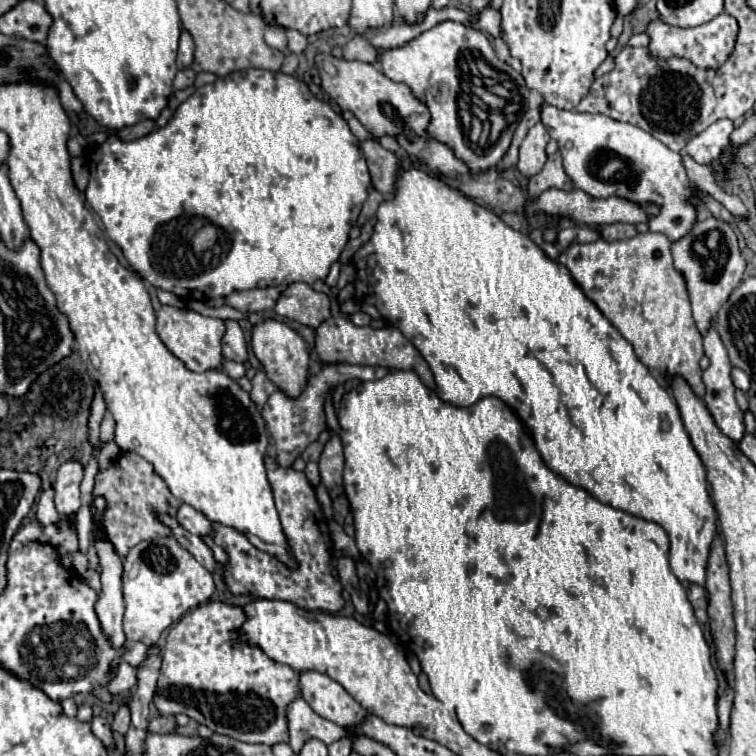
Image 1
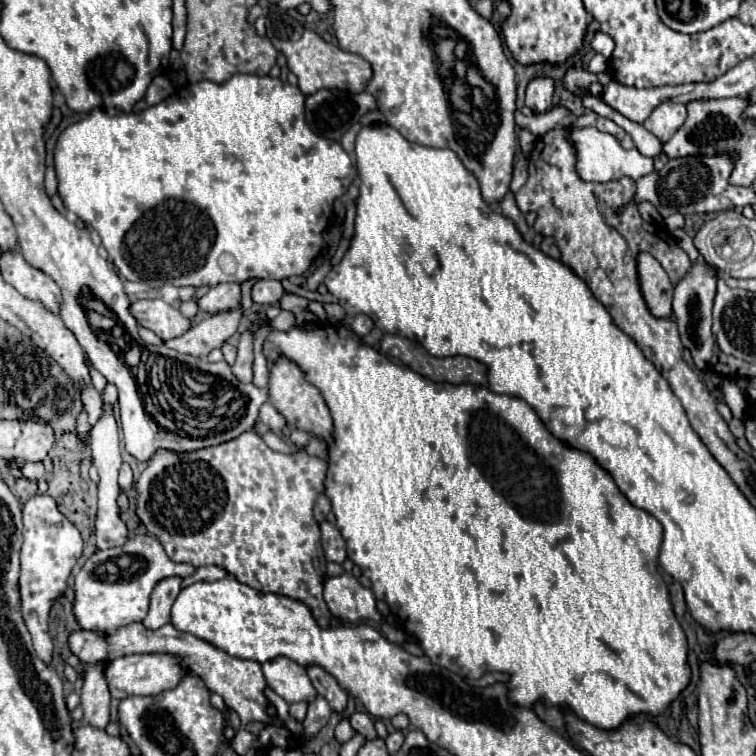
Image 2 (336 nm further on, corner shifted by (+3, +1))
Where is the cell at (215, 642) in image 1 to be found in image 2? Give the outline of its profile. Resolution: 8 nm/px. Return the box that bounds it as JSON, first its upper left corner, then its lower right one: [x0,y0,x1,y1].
[105,653,189,699]

